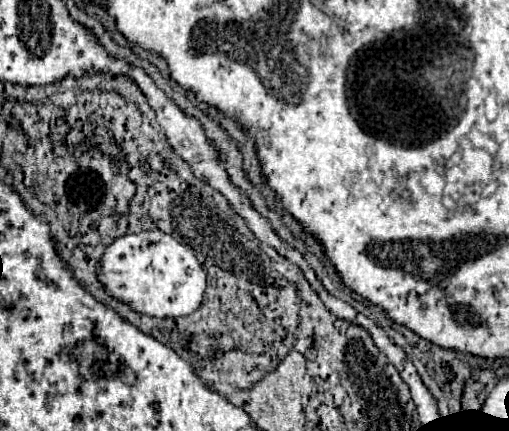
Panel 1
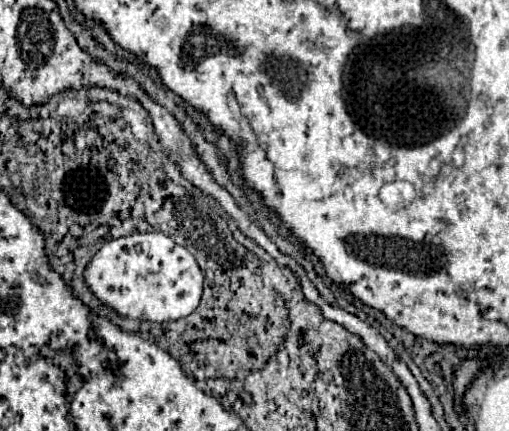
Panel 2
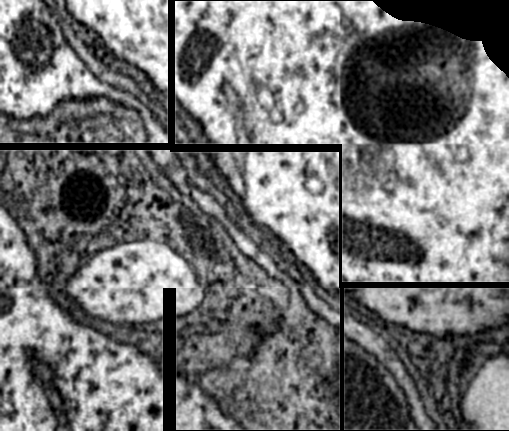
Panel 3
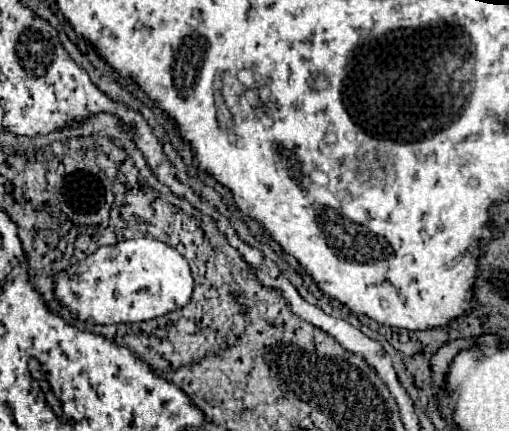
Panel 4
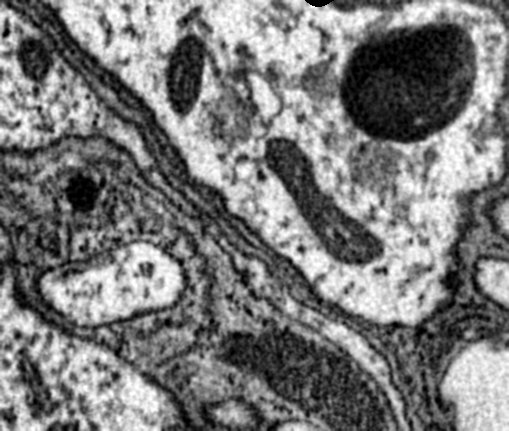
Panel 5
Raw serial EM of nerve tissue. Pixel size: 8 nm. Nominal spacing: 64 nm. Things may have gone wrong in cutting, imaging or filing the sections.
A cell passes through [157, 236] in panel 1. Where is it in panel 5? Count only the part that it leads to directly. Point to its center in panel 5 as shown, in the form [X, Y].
[140, 277]

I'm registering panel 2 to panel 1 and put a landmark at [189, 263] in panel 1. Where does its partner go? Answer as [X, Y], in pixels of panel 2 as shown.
[189, 263]

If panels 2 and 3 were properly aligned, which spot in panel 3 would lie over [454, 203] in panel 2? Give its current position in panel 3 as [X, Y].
[457, 197]

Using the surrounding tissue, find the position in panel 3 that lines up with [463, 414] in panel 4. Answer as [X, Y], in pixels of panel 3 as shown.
[467, 413]

